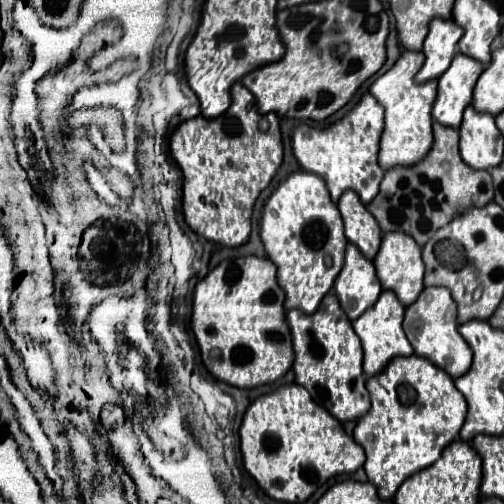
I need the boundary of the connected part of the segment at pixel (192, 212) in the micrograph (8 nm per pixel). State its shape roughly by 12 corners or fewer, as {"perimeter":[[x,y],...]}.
{"perimeter":[[236,82],[218,118],[172,134],[182,212],[202,238],[248,242],[282,164],[274,112],[260,132]]}

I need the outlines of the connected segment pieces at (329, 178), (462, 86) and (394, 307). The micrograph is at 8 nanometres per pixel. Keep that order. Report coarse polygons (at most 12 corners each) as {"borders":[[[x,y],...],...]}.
{"borders":[[[366,94],[328,128],[298,126],[302,170],[332,202],[378,194],[382,106]],[[458,54],[438,78],[432,116],[460,128],[484,66]],[[384,290],[352,322],[366,376],[414,350],[402,330],[404,306]]]}

